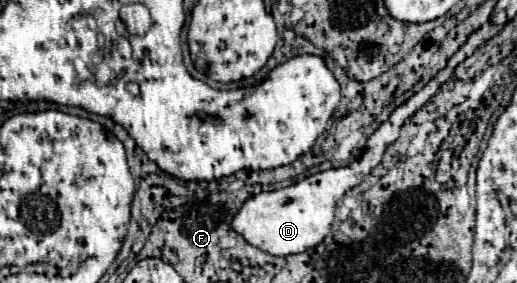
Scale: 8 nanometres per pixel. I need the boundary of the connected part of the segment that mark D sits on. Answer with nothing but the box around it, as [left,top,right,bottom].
[231,23,499,257]

